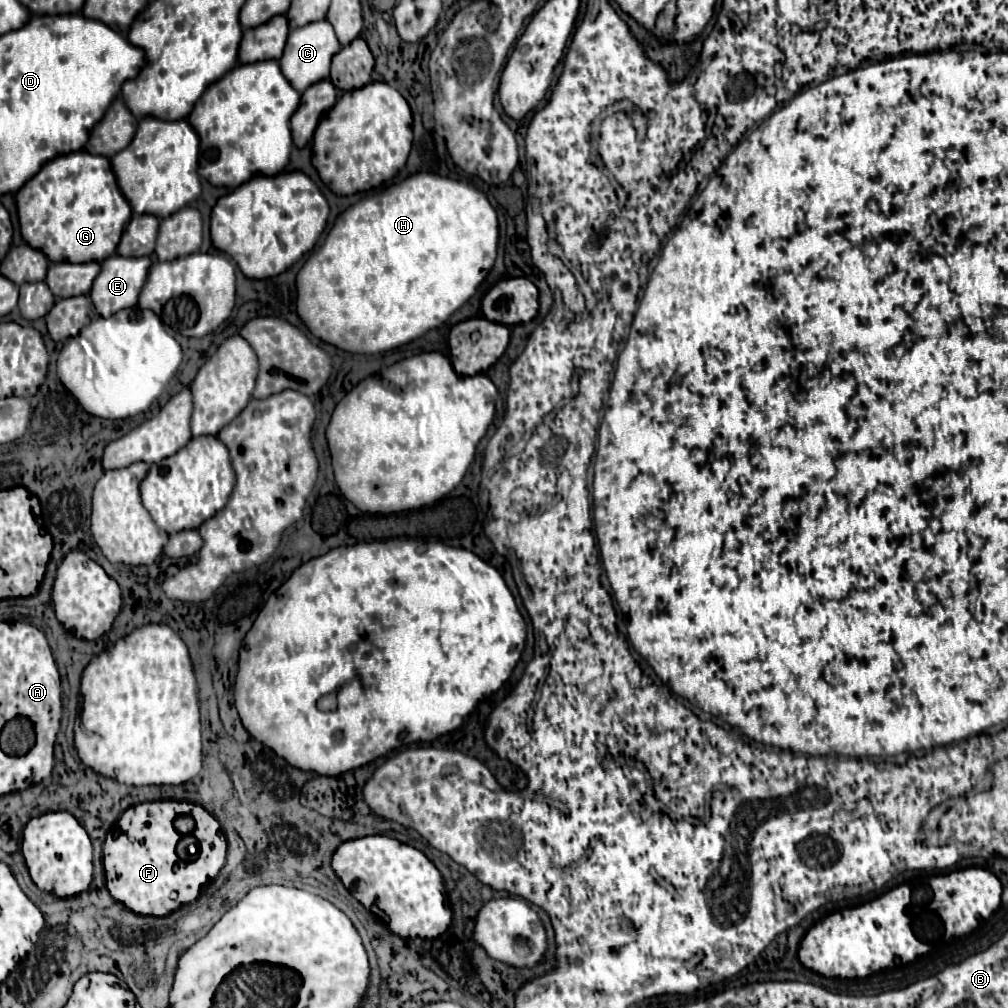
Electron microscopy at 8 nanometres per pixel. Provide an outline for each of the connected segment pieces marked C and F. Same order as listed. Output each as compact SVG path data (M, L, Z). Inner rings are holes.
M315 21L303 27L297 27L289 33L287 45L285 45L285 53L279 59L281 71L283 75L289 79L289 83L293 83L293 87L297 87L299 93L303 93L307 87L311 87L313 83L319 83L321 79L329 77L329 67L331 67L331 57L341 49L341 43L335 37L333 25L329 21Z
M151 801L151 803L139 803L135 807L129 807L119 821L109 829L109 835L103 845L103 869L105 869L105 881L107 889L113 895L115 901L131 909L133 913L139 915L153 915L153 917L165 917L179 909L181 905L187 905L195 901L201 893L201 887L213 881L219 873L219 869L225 863L225 851L227 851L227 841L225 835L217 823L217 819L205 811L201 805L195 803L185 803L185 801ZM177 815L191 815L195 819L195 839L199 841L199 859L185 863L177 857L175 845L181 839L181 835L173 827L173 819Z

